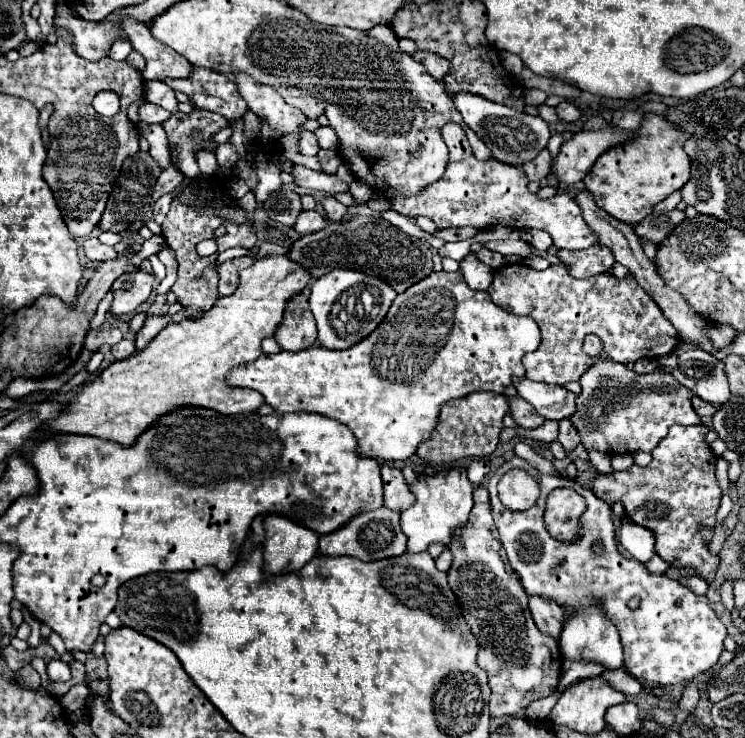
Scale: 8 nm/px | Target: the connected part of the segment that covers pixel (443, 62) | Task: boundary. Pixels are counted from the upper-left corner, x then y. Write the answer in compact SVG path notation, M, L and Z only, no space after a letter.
M415 51L415 53L413 53L413 59L419 61L419 63L427 69L427 73L429 73L431 77L439 79L439 81L441 81L441 79L445 77L445 73L449 71L447 59L439 57L439 55L431 53L431 51Z

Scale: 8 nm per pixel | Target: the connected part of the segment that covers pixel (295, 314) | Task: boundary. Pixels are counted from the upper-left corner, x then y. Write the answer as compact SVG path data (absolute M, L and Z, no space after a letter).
M297 295L287 303L275 341L283 351L301 351L317 341L317 328L305 295Z

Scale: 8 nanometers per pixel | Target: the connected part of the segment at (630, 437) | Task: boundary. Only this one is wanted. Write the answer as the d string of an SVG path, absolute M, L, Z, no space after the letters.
M599 361L585 371L579 383L583 391L577 397L577 411L571 421L587 449L603 453L653 451L671 425L701 425L699 415L691 407L691 393L671 373L637 375L627 365Z

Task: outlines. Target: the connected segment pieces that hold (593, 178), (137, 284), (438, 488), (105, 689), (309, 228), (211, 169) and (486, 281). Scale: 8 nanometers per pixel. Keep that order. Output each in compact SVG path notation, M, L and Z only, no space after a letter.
M645 115L639 135L623 145L605 151L593 165L593 171L583 179L585 187L593 193L595 203L607 211L611 217L637 225L653 207L669 197L673 191L679 191L685 181L689 181L691 159L683 151L683 143L689 139L687 133L681 133L669 121L659 115Z
M131 271L131 273L123 273L115 283L113 283L113 313L115 315L125 315L135 311L141 303L147 301L147 297L153 291L153 283L155 277L151 273L145 271Z
M455 467L437 471L435 475L425 475L423 479L409 483L409 491L415 495L415 505L401 513L401 531L409 537L407 551L427 551L431 543L449 545L455 529L467 523L467 517L473 507L473 485L467 479L467 471Z
M95 679L93 683L89 683L89 689L91 689L93 695L103 697L105 701L109 699L109 683L107 683L107 679Z
M311 209L311 211L301 211L293 229L299 235L307 235L307 233L313 233L313 231L321 231L325 225L327 225L327 219L321 213L317 213L315 209Z
M199 151L197 153L197 165L201 169L201 175L213 175L219 167L213 151Z
M469 253L463 261L461 261L461 271L465 275L465 281L471 289L475 291L487 291L487 287L493 281L493 269L487 267L485 263L477 261L477 257L473 253Z

